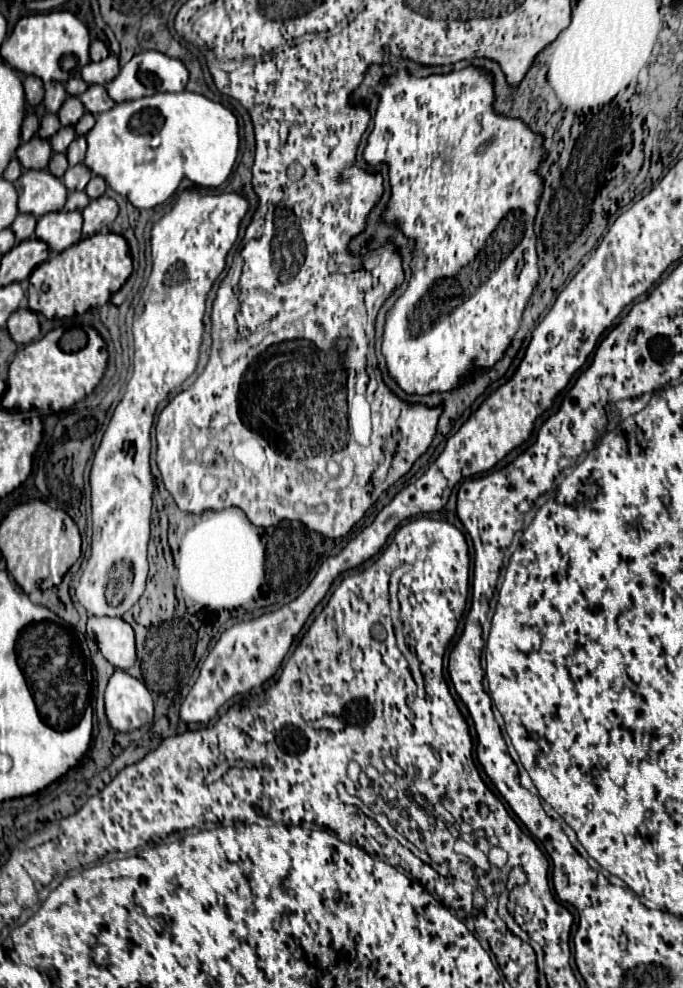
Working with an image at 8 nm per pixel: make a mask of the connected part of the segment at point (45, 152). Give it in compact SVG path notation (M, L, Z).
M33 136L29 142L25 142L17 148L17 158L19 158L21 166L27 170L29 168L35 168L35 170L47 168L49 158L51 158L51 146L47 140Z

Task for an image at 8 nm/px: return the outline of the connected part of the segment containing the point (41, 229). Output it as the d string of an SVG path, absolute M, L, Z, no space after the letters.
M49 212L41 216L35 228L35 236L49 244L53 252L63 252L65 248L77 244L81 236L81 212Z

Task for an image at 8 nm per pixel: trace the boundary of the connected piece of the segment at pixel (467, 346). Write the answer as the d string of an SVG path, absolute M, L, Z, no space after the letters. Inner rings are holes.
M467 66L467 68L461 68L461 70L453 70L453 72L449 72L449 74L431 74L431 76L425 76L425 78L413 78L407 70L401 70L401 72L397 72L397 74L391 74L391 76L385 76L385 78L381 78L379 80L379 86L381 86L381 92L379 92L379 104L377 104L377 110L375 110L375 116L373 116L373 130L371 130L371 134L367 136L367 146L365 146L365 150L363 150L363 158L365 158L365 162L369 164L369 166L377 166L377 164L385 164L387 168L389 168L389 186L391 186L391 198L389 198L389 204L385 204L385 208L383 208L383 212L381 212L381 218L383 218L383 222L387 222L387 224L393 224L393 222L397 222L397 228L409 238L409 240L413 240L413 244L415 244L415 248L417 250L421 250L423 252L423 258L425 258L425 262L423 262L423 268L421 270L413 270L411 272L411 276L415 274L415 282L411 282L409 280L409 286L405 288L405 292L395 300L395 304L387 310L387 314L385 314L385 330L383 330L383 344L381 344L381 354L383 354L383 358L385 358L385 364L387 364L387 372L389 372L389 376L399 384L399 388L401 390L405 390L405 394L419 394L419 396L427 396L427 394L433 394L433 392L451 392L451 390L455 390L455 388L459 388L461 384L465 384L465 382L471 382L473 380L473 376L475 376L475 370L477 370L477 376L483 372L483 370L491 370L501 358L503 358L503 354L507 352L507 348L509 348L509 344L511 344L511 340L513 340L513 336L517 334L517 330L519 330L519 324L521 324L521 316L523 316L523 312L525 312L525 308L527 308L527 304L529 304L529 298L531 298L531 294L533 294L533 290L535 290L535 286L537 286L537 282L539 282L539 268L537 268L537 262L539 262L539 258L537 258L537 236L535 236L535 216L537 216L537 206L539 206L539 202L541 202L541 196L543 196L543 178L539 176L539 164L541 164L541 160L545 160L547 158L547 152L545 152L545 148L543 148L543 142L545 142L545 138L543 136L539 136L539 134L535 134L521 118L509 118L509 116L503 116L503 114L499 114L499 112L495 112L495 106L493 106L493 102L495 102L495 92L493 92L493 78L485 72L485 70L481 70L481 68L477 68L477 66ZM439 154L439 160L443 160L443 166L439 168L439 172L431 172L431 164L436 165L437 162L433 163L433 157L437 158Z

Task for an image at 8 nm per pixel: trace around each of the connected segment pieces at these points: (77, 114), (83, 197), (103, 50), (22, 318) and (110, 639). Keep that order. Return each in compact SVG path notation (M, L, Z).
M69 96L65 102L63 102L63 108L59 110L59 120L61 120L61 124L63 126L73 126L73 124L77 124L79 120L81 120L81 116L85 114L87 110L85 110L85 106L83 106L83 102L77 98L77 96Z
M71 192L65 210L83 210L87 204L89 204L89 196L85 192Z
M95 40L95 42L91 44L91 48L89 48L89 58L91 58L91 62L105 60L107 56L109 56L109 50L107 50L107 46L105 46L101 40Z
M19 308L15 310L9 320L7 320L7 330L11 334L11 338L19 344L19 346L27 346L29 342L37 340L41 334L41 324L39 318L33 310L29 308Z
M91 616L87 630L95 634L99 650L115 668L129 670L135 664L135 634L123 618Z

